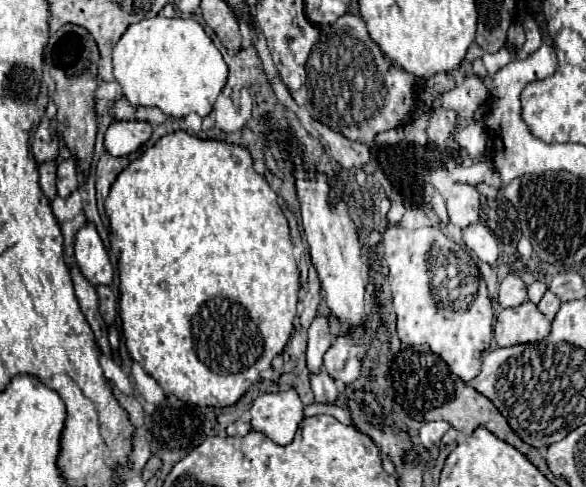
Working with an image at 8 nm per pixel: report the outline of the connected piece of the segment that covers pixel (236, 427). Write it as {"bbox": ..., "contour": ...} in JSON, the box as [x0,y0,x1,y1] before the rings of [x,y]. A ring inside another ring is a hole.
{"bbox":[227,420,251,436],"contour":[[[237,420],[237,422],[229,424],[229,428],[227,428],[227,436],[245,436],[249,430],[251,430],[251,424],[249,424],[249,422]]]}

